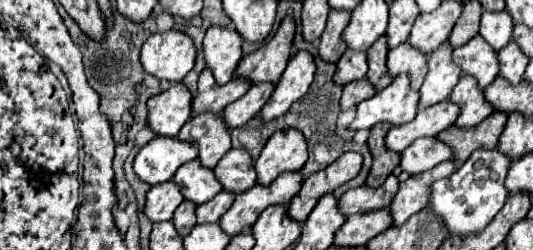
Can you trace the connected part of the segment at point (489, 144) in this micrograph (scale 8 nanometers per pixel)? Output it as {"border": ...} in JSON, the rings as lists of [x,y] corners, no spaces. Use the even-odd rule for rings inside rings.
{"border":[[[493,112],[475,128],[459,130],[451,126],[445,132],[441,132],[437,138],[453,150],[453,160],[465,162],[471,156],[471,152],[479,148],[495,148],[505,122],[507,122],[507,116],[503,112]]]}

